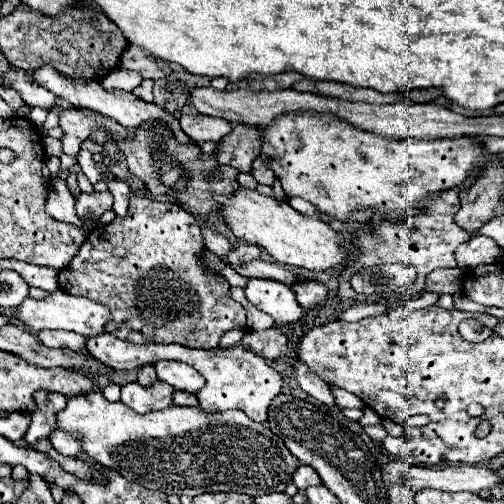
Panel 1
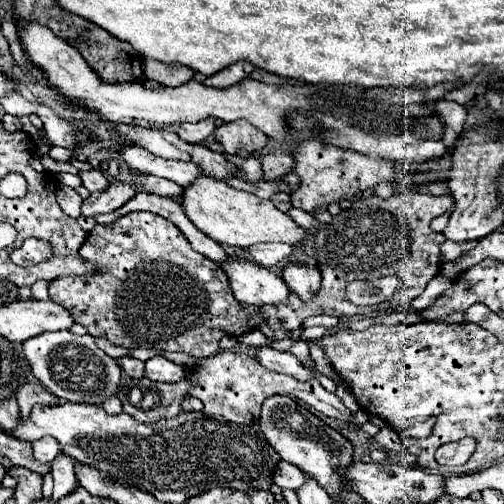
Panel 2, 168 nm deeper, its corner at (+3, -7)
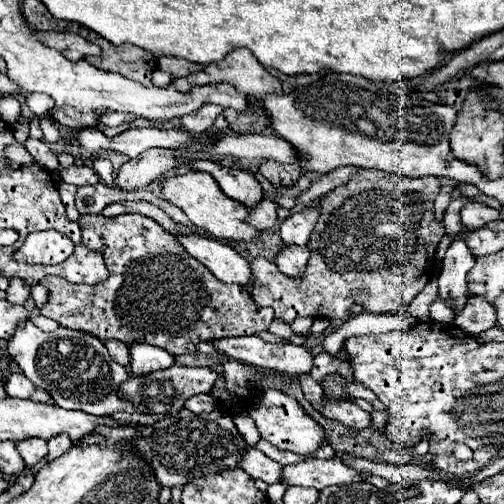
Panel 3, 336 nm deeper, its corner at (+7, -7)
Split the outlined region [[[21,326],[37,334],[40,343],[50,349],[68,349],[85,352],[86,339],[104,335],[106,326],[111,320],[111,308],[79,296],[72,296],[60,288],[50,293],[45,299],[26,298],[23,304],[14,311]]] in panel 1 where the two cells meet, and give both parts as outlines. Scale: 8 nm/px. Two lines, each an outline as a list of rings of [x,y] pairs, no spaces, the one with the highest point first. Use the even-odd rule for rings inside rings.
[[[62,288],[50,293],[43,300],[26,298],[23,304],[15,309],[14,313],[21,326],[25,326],[34,334],[46,330],[65,330],[83,335],[85,339],[104,335],[107,323],[111,320],[111,308],[105,304],[84,297],[72,296]]]
[[[46,330],[37,334],[40,343],[50,349],[68,349],[70,351],[85,352],[86,339],[76,332],[65,330]]]

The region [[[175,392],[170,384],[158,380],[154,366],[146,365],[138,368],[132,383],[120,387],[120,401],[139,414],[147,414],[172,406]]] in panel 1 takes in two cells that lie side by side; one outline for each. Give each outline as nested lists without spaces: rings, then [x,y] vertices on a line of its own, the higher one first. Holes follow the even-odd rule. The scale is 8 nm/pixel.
[[[146,365],[142,368],[138,368],[137,377],[135,378],[139,385],[143,385],[143,388],[152,388],[152,384],[158,381],[158,376],[154,366]]]
[[[134,379],[120,387],[120,401],[139,414],[147,414],[172,406],[172,394],[175,392],[170,384],[161,380],[155,381],[152,388],[145,389]]]

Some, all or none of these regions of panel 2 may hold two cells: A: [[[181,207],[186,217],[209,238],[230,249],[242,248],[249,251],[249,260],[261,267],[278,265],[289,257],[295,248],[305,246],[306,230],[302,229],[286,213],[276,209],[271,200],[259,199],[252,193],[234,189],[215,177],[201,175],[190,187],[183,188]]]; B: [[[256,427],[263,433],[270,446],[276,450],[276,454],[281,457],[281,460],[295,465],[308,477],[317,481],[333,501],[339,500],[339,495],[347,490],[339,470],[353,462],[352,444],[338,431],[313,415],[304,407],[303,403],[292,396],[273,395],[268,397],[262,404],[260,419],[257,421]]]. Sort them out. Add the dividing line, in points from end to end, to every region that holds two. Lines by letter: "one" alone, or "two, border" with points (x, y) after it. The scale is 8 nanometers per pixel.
A: two, border (295, 247), (288, 242), (265, 241), (252, 244), (246, 249)
B: one

